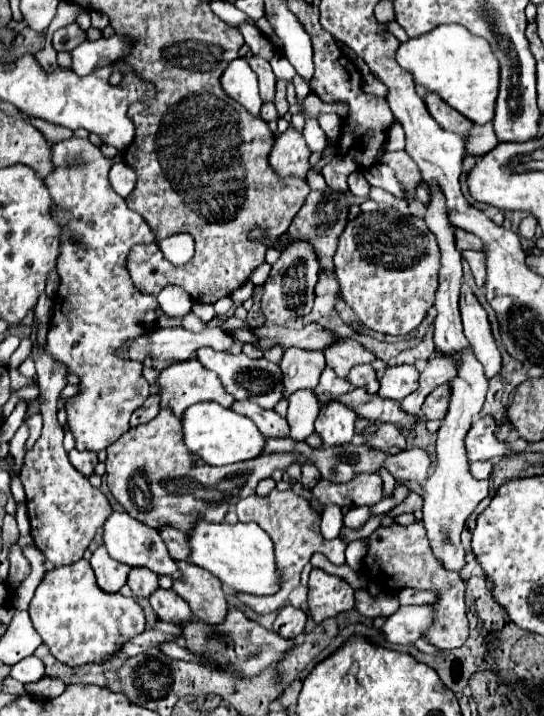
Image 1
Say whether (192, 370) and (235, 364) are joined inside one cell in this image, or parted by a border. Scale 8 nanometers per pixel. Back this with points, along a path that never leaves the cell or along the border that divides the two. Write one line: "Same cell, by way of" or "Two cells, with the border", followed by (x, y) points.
Two cells, with the border (193, 358), (200, 361), (206, 369), (216, 373), (226, 391), (237, 400)

